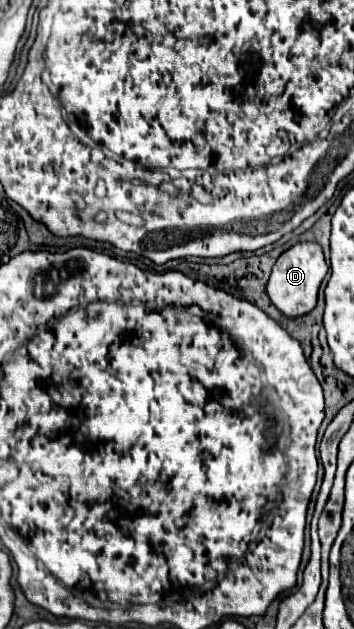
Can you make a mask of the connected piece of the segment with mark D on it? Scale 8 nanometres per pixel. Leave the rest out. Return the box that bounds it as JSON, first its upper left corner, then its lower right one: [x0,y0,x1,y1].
[267,243,327,319]

